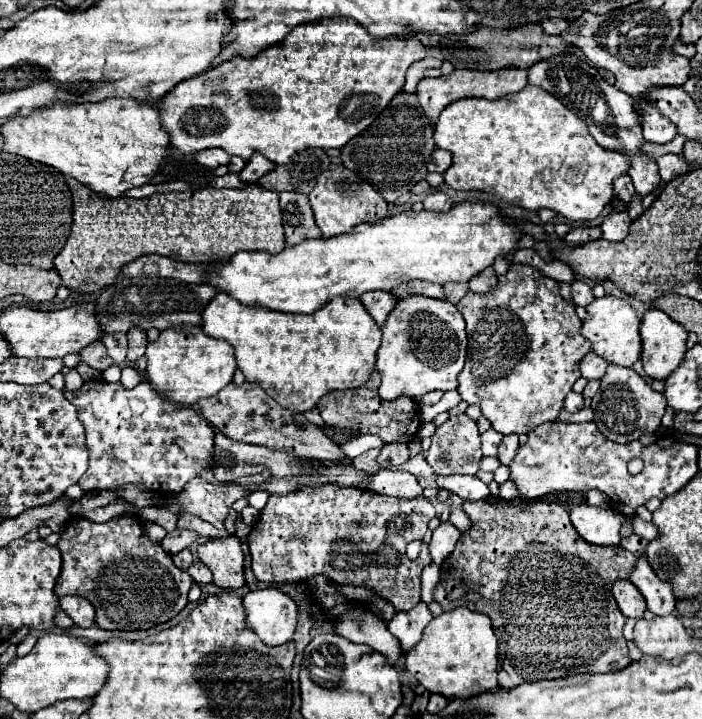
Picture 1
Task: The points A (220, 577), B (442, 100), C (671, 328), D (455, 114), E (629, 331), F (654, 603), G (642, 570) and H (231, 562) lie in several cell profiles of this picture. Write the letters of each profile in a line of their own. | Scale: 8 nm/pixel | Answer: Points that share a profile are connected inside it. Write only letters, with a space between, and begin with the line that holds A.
A H
B
C
D
E
F G

